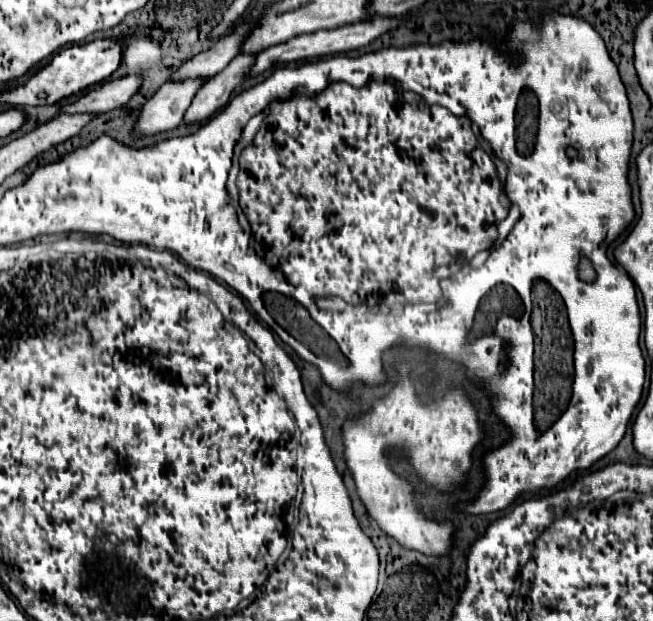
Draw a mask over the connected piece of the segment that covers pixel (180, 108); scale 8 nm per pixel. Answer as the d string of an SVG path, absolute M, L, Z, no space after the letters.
M205 78L185 82L165 82L159 92L147 100L133 126L133 138L155 136L177 128L183 120L183 112L189 108L193 96L201 88Z

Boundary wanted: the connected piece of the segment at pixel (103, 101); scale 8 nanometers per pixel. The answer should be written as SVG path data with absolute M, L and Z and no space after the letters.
M125 76L109 80L99 88L83 94L79 100L61 106L59 114L103 114L121 108L141 86L139 76Z

